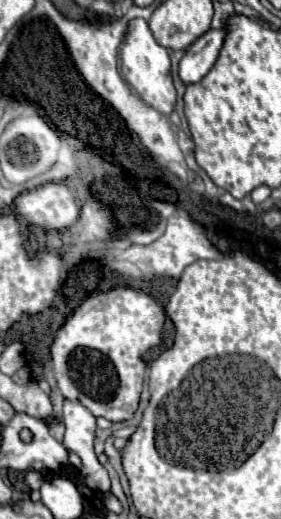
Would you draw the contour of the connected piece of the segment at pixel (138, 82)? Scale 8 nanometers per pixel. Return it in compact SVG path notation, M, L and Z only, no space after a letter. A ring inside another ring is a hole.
M132 18L128 22L124 40L120 44L118 52L118 64L120 64L120 76L138 92L138 96L152 106L154 110L170 116L176 108L176 88L170 72L170 54L164 46L156 42L152 36L152 30L148 28L148 22L144 18Z

